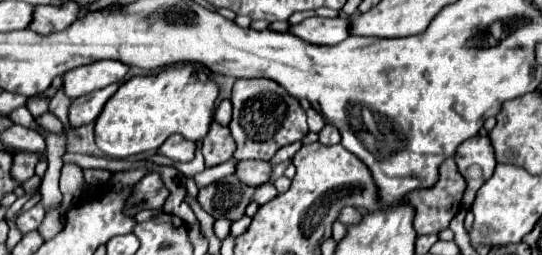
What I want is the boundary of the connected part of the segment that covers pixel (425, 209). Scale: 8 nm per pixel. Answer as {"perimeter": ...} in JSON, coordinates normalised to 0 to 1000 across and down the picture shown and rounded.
{"perimeter":[[[827,624],[812,655],[812,702],[801,733],[786,749],[760,749],[749,765],[768,812],[764,898],[771,922],[808,922],[812,906],[827,898],[834,851],[849,820],[849,780],[860,741],[856,694],[845,678],[838,624]]]}

